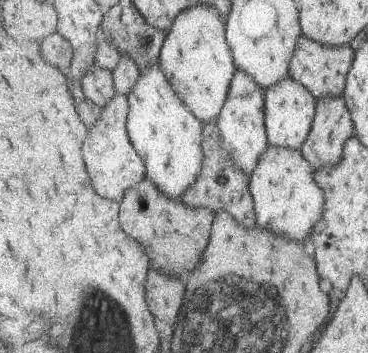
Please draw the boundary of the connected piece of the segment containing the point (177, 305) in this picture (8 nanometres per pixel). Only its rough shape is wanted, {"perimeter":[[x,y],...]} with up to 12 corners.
{"perimeter":[[157,269],[147,277],[155,317],[173,323],[187,288]]}

